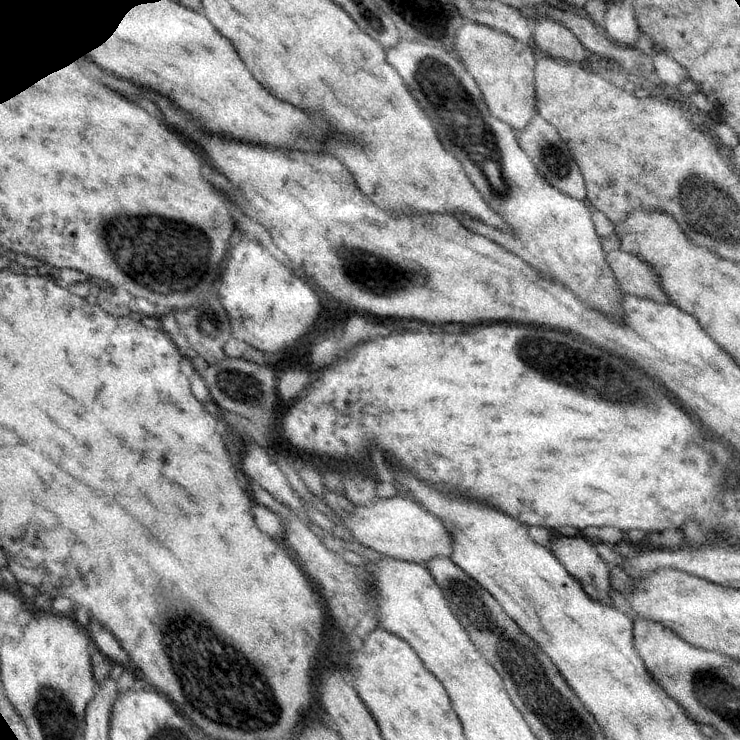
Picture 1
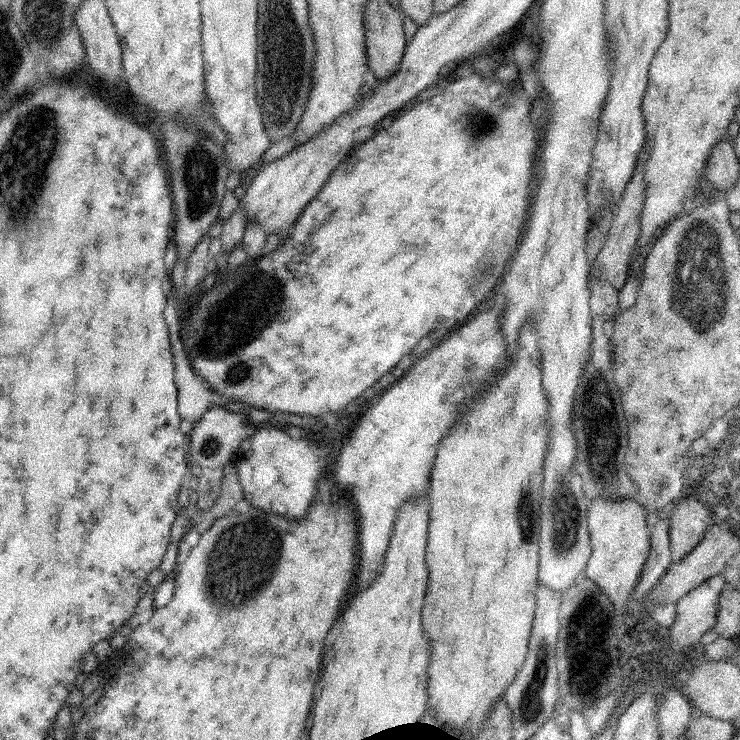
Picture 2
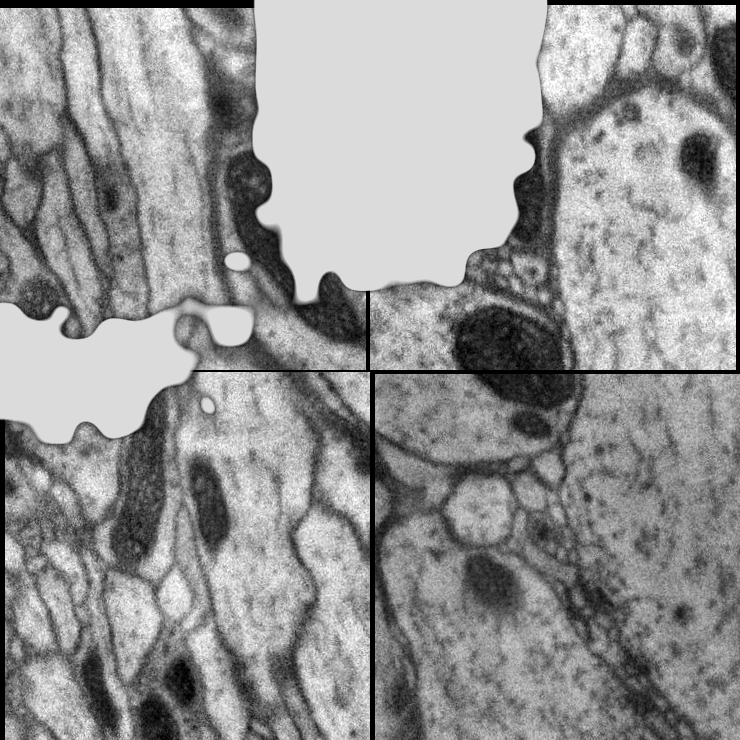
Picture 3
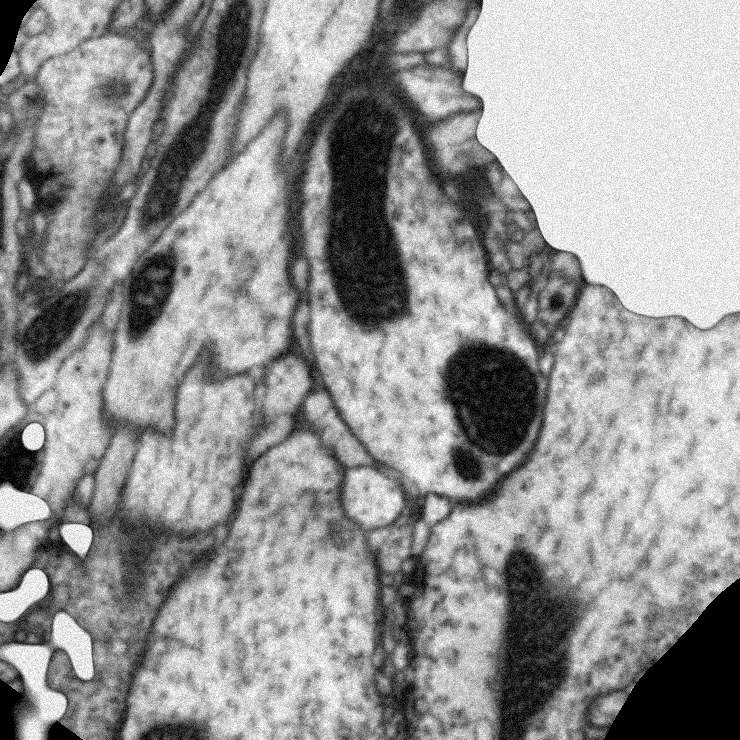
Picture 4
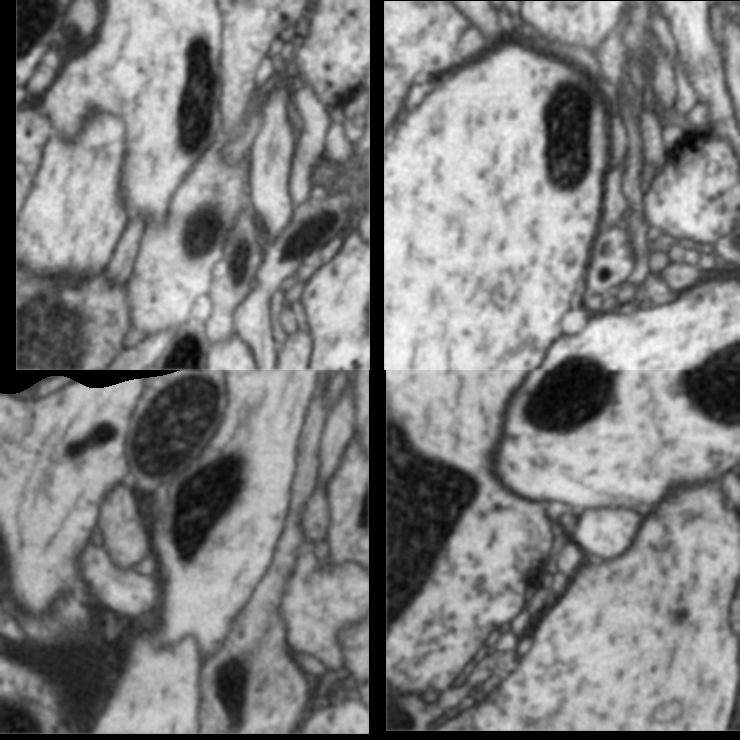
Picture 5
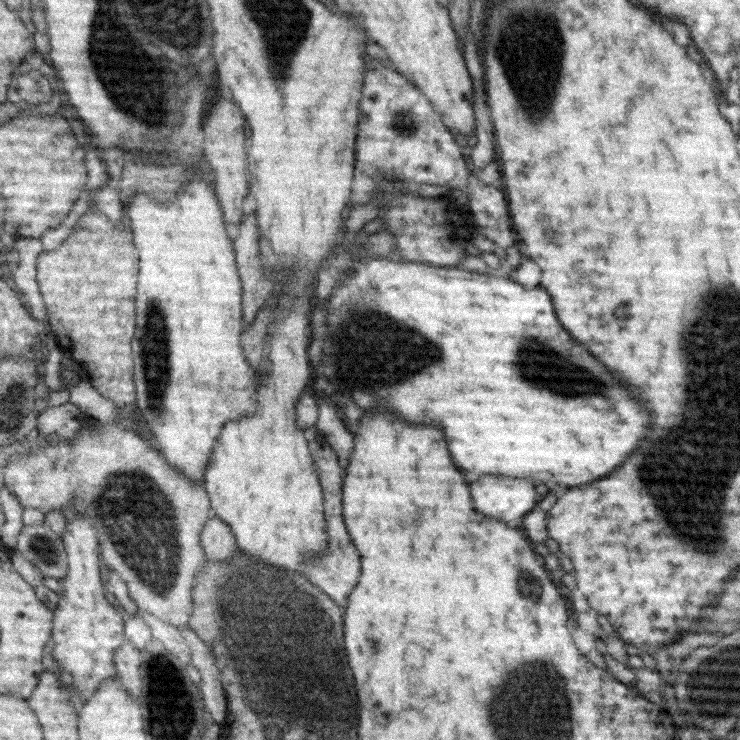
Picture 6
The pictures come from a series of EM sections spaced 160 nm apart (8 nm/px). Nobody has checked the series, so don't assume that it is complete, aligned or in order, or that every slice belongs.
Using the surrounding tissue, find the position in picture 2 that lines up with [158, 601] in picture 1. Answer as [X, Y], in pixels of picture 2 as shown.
[25, 301]

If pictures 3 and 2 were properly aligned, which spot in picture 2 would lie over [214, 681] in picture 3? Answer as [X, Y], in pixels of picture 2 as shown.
[530, 640]

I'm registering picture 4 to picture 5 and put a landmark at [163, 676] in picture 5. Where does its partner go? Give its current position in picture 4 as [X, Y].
[285, 130]

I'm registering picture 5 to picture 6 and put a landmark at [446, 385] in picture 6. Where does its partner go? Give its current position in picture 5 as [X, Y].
[649, 416]

